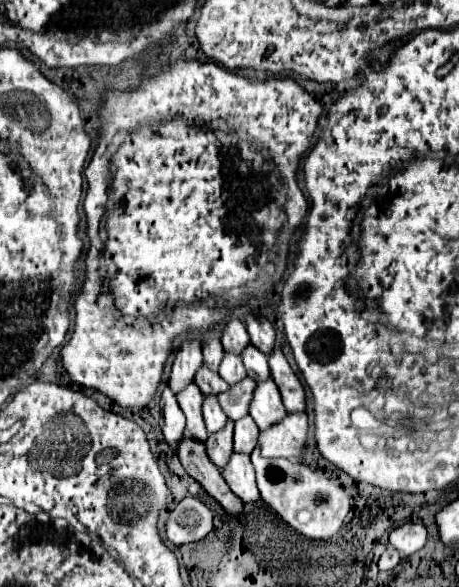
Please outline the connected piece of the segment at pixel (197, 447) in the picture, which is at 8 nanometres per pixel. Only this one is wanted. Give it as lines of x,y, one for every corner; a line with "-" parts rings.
185,435
183,441
179,441
177,455
179,455
179,461
185,467
185,471
193,479
197,479
203,485
203,489
225,507
227,513
231,513
231,515
241,513
243,501
239,501
239,497
235,497
235,493
229,489
229,485
221,477
219,467
215,463
211,463
203,441
195,441
193,437

